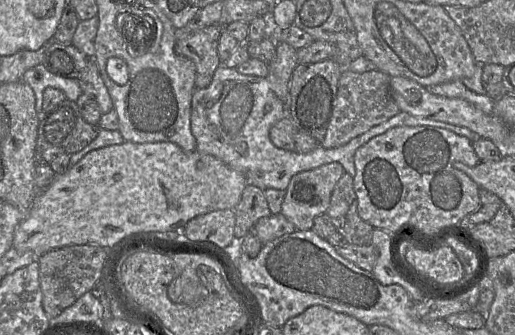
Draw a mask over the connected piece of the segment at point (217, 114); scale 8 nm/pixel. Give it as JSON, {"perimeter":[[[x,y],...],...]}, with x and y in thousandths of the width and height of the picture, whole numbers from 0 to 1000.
{"perimeter":[[[429,191],[419,206],[406,257],[392,266],[379,263],[371,307],[371,394],[381,415],[384,454],[427,475],[447,501],[470,516],[480,552],[501,558],[511,570],[524,561],[555,567],[571,522],[645,484],[662,490],[670,513],[687,528],[691,448],[724,409],[765,379],[833,373],[870,385],[907,409],[917,424],[934,415],[926,397],[901,379],[825,352],[771,349],[769,340],[759,361],[722,379],[670,433],[643,445],[617,433],[610,448],[586,460],[538,442],[524,418],[524,382],[553,346],[555,325],[528,272],[518,233],[472,224],[456,203]]]}

